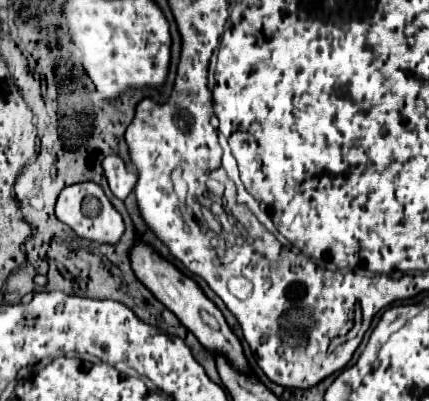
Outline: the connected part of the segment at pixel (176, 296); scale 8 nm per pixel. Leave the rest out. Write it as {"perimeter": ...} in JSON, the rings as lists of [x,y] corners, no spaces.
{"perimeter":[[[139,242],[135,244],[135,252],[131,252],[131,268],[133,272],[137,274],[137,278],[153,292],[153,296],[163,302],[177,318],[179,322],[191,330],[197,340],[209,350],[213,352],[215,356],[225,356],[225,360],[237,370],[237,372],[243,372],[245,376],[253,376],[249,364],[247,364],[247,358],[243,354],[243,348],[241,348],[241,342],[239,338],[231,332],[231,328],[227,326],[221,310],[203,294],[203,290],[187,276],[183,276],[173,264],[169,264],[167,260],[163,260],[159,254],[155,254],[147,244]]]}

